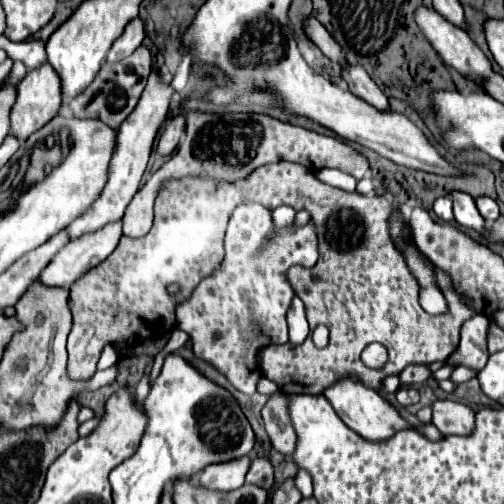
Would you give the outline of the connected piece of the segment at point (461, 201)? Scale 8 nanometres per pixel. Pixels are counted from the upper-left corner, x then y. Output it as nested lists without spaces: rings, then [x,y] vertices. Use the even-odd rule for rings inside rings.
[[[453,192],[453,214],[455,214],[455,220],[457,224],[465,226],[465,228],[471,228],[479,234],[485,234],[485,220],[483,216],[479,214],[479,210],[475,208],[475,200],[465,194],[465,192]]]

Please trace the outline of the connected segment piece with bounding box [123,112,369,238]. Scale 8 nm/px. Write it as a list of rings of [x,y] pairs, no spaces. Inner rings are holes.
[[[187,112],[187,128],[185,128],[185,138],[179,144],[177,152],[169,162],[165,162],[139,192],[133,196],[131,204],[125,210],[123,216],[123,234],[131,238],[145,236],[151,230],[153,222],[153,202],[157,198],[159,186],[165,180],[171,178],[183,178],[183,176],[211,176],[217,180],[227,180],[235,182],[247,176],[251,170],[257,166],[269,164],[269,162],[279,162],[279,160],[289,160],[289,162],[299,162],[307,166],[309,170],[321,170],[321,168],[339,168],[357,180],[365,178],[369,172],[369,162],[367,158],[357,152],[351,144],[343,142],[337,136],[325,136],[317,134],[313,130],[293,126],[289,122],[281,122],[263,114],[229,114],[225,120],[220,120],[221,116],[207,112]],[[215,123],[215,128],[209,128],[203,134],[203,127]]]

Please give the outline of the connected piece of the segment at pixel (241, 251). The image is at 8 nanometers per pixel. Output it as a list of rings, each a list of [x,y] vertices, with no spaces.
[[[241,204],[229,220],[227,236],[225,236],[225,262],[223,266],[209,278],[205,278],[197,290],[193,292],[191,300],[177,306],[177,328],[187,332],[193,340],[193,352],[203,362],[211,364],[219,374],[223,374],[233,388],[239,392],[251,396],[255,394],[257,378],[261,376],[261,368],[257,364],[257,352],[269,344],[285,344],[287,338],[287,308],[293,300],[293,288],[289,286],[285,278],[285,270],[293,264],[301,264],[305,268],[313,268],[317,262],[317,236],[315,236],[314,224],[307,224],[303,228],[287,226],[279,230],[273,240],[265,244],[267,236],[273,232],[271,212],[259,204]]]

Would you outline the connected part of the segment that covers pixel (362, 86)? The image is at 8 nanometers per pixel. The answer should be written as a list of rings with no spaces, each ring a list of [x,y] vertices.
[[[349,66],[349,72],[343,74],[343,78],[347,80],[349,84],[349,90],[359,96],[361,100],[365,100],[367,104],[371,104],[373,108],[377,110],[387,110],[389,104],[387,104],[387,96],[379,90],[379,86],[369,78],[369,74],[361,68],[361,66]]]

